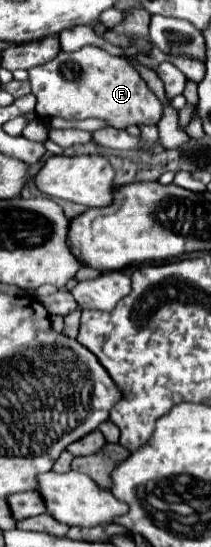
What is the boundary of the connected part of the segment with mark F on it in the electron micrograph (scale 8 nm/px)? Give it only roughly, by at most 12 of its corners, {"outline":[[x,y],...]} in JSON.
{"outline":[[85,45],[29,69],[47,121],[157,125],[125,57]]}

